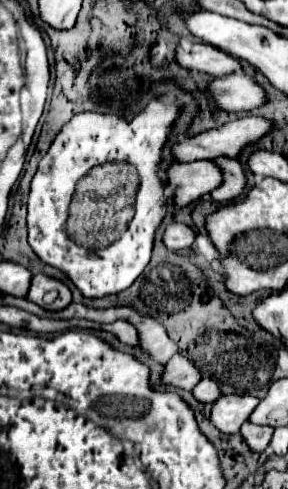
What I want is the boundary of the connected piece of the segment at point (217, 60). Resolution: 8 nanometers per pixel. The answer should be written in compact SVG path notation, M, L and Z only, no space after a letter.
M195 42L191 50L185 50L183 46L179 46L177 62L191 72L205 72L209 76L225 76L241 70L241 62L237 58L205 42Z

